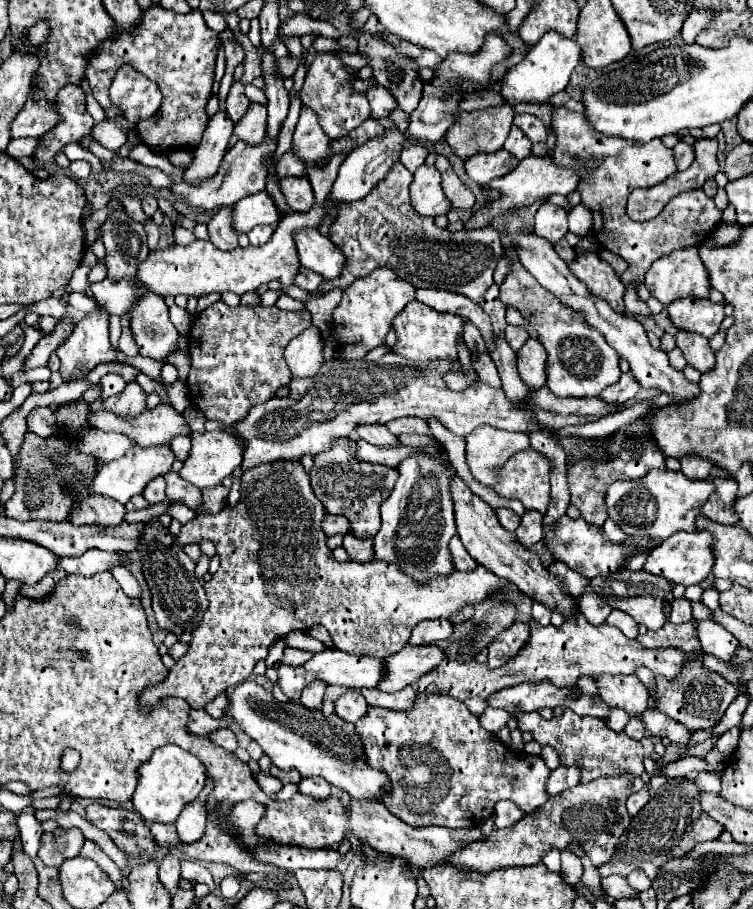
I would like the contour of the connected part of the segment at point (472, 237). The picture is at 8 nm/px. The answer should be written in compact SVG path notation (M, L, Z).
M398 162L366 198L338 206L338 216L330 226L330 240L346 252L346 268L338 280L326 280L322 292L348 288L356 278L364 278L372 270L386 266L414 284L414 288L450 290L476 302L482 300L492 284L496 264L504 254L500 232L494 226L460 232L438 228L432 218L420 216L410 208L410 180L412 174Z

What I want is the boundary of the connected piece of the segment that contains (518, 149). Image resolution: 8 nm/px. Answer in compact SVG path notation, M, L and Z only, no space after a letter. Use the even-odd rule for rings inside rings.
M512 126L510 130L510 136L508 140L504 142L504 150L508 150L512 156L516 156L518 160L524 160L528 156L532 156L532 150L530 150L532 142L526 140L526 136L522 136L522 130L518 126Z

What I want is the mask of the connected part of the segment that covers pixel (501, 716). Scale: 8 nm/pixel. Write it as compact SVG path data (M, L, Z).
M488 707L479 716L479 722L484 729L496 734L506 726L510 718L511 716L506 711Z

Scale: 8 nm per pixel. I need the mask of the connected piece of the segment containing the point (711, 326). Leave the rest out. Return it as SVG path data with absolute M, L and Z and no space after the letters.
M678 298L674 300L674 304L670 302L666 306L668 316L672 320L672 324L678 330L686 330L686 332L696 332L704 338L712 338L718 328L720 322L724 320L724 306L716 304L712 300L702 300L702 298Z

